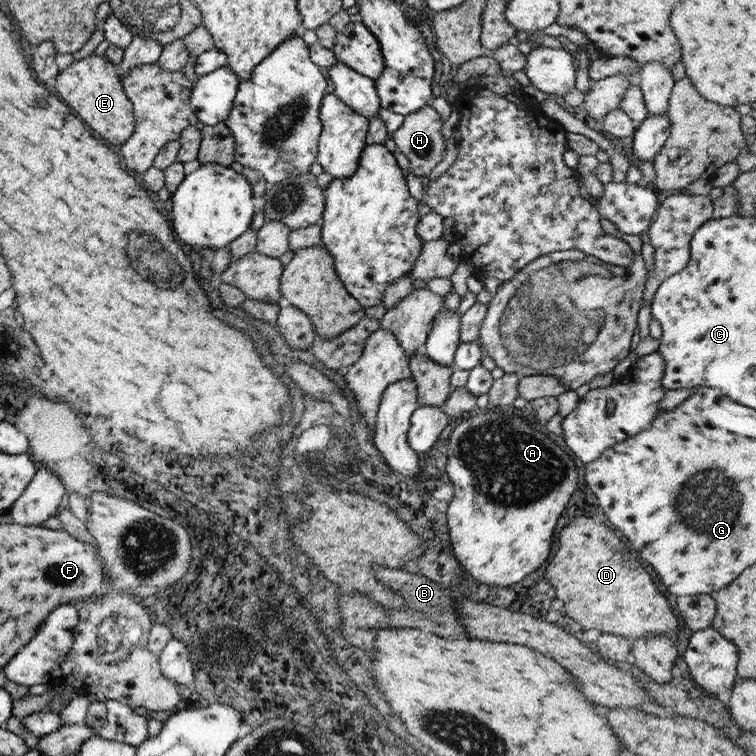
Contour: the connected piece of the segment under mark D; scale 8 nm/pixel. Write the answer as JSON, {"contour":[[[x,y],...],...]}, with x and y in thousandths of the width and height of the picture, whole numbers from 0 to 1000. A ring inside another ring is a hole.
{"contour":[[[776,683],[758,685],[742,704],[737,714],[737,730],[721,751],[721,767],[726,770],[726,786],[731,786],[745,799],[745,810],[759,820],[772,835],[788,832],[792,837],[808,837],[837,847],[861,840],[892,841],[894,820],[885,796],[861,770],[861,762],[840,741],[840,730],[827,725],[827,720],[798,693],[787,693]]]}

